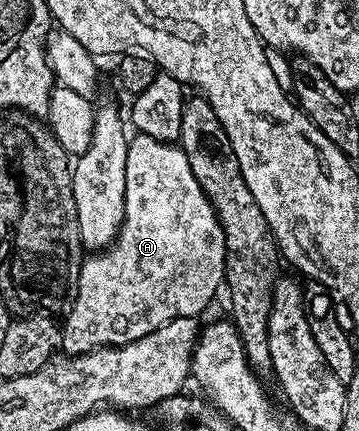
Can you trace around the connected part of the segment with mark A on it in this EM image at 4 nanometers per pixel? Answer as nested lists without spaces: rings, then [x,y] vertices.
[[[140,133],[134,134],[129,141],[127,149],[127,177],[125,178],[125,212],[119,233],[113,238],[108,247],[89,253],[81,260],[79,273],[79,289],[75,301],[71,305],[68,315],[64,316],[60,324],[61,346],[60,350],[66,355],[82,355],[96,347],[121,347],[125,343],[135,341],[155,329],[159,329],[167,321],[179,317],[188,319],[200,316],[200,311],[222,290],[225,282],[225,238],[223,229],[217,220],[215,209],[209,198],[203,193],[199,181],[195,181],[195,173],[191,173],[191,165],[187,165],[187,157],[181,152],[180,146],[155,141],[155,137],[147,137]]]

